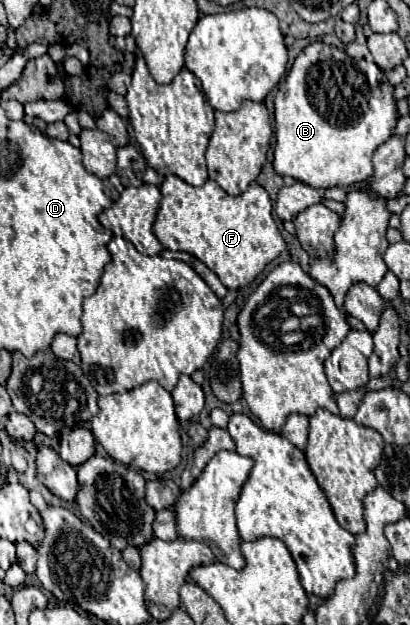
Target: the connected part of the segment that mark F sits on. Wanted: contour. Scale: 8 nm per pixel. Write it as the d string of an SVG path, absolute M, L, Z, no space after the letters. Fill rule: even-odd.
M169 175L161 183L161 195L161 207L153 225L153 233L159 239L159 243L169 251L185 251L203 261L227 289L247 287L265 269L269 261L273 261L281 251L285 251L285 241L273 221L271 199L267 191L257 183L251 185L239 197L231 197L215 181L207 181L201 187L193 187L183 179Z

